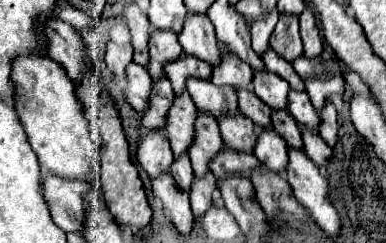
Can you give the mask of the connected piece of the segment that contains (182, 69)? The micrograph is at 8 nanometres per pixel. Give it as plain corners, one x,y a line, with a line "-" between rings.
182,53
176,61
166,63
164,73
166,73
168,81
172,83
172,89
178,93
178,89
186,87
188,77
208,79
210,73
212,73
212,67
210,67
210,63
206,63
206,61
202,61
202,59
194,57
194,55

